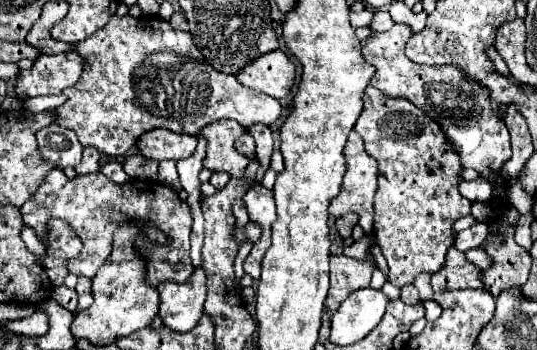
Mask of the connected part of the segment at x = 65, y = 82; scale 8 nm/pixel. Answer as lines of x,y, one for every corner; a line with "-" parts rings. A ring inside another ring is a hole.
77,52
59,56
41,54
31,70
21,70
17,76
17,96
29,100
33,96
61,94
73,86
83,72
83,58

